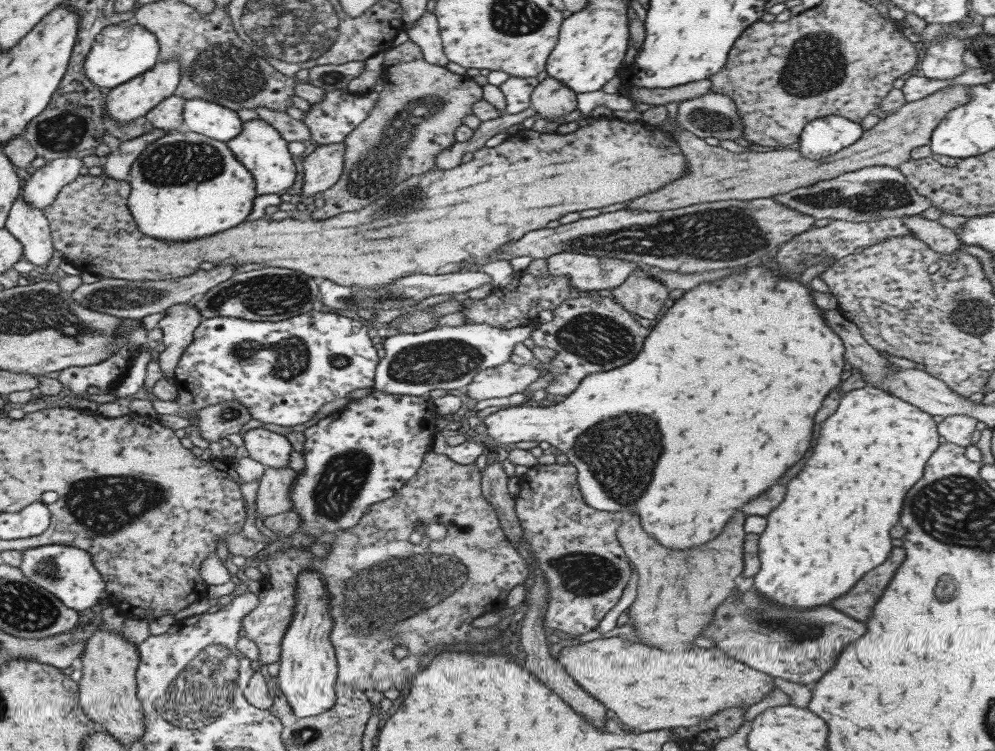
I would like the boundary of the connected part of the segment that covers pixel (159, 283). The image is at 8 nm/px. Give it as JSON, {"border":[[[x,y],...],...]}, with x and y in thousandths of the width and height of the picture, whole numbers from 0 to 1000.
{"border":[[[218,353],[210,361],[198,358],[192,368],[174,369],[168,373],[133,374],[120,370],[103,370],[90,378],[81,377],[74,387],[70,389],[75,403],[99,417],[122,422],[123,425],[142,425],[144,421],[162,415],[176,405],[191,402],[195,397],[208,389],[217,378],[224,375],[236,365],[238,354]]]}

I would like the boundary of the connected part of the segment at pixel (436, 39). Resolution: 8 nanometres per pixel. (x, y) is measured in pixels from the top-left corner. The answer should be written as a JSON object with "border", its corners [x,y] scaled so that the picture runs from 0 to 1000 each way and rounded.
{"border":[[[427,15],[417,32],[405,37],[411,55],[421,61],[425,80],[437,88],[449,85],[449,76],[444,68],[444,59],[440,44],[440,32],[436,17]]]}

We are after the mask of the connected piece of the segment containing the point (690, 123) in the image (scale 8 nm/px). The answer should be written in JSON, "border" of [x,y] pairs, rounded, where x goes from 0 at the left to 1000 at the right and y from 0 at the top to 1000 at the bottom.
{"border":[[[711,123],[707,128],[692,130],[692,133],[680,137],[679,160],[687,173],[705,185],[714,182],[723,188],[739,188],[748,181],[747,164],[743,160],[743,150],[739,145],[737,132],[726,125]]]}

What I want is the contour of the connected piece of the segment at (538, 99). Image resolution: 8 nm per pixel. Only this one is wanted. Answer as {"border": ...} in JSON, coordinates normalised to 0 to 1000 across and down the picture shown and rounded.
{"border":[[[549,103],[538,113],[534,123],[533,144],[538,146],[541,157],[558,161],[562,154],[578,146],[578,123],[556,104]]]}

